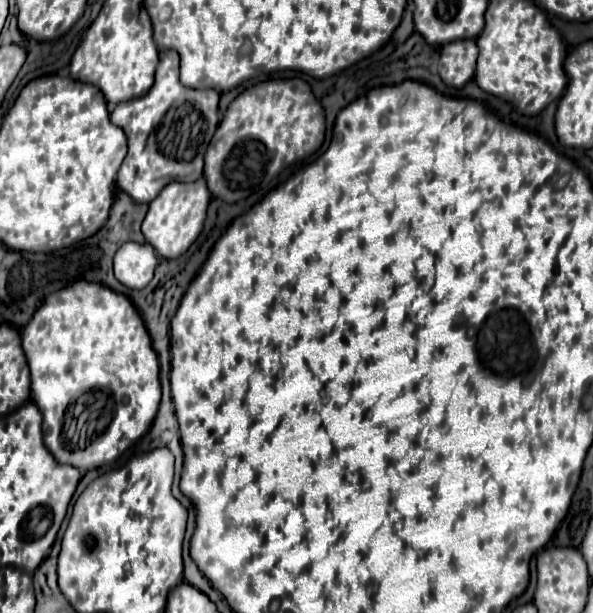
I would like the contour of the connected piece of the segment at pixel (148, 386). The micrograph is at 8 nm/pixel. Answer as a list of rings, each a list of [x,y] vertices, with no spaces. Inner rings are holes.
[[[74,282],[74,286],[66,286],[66,288],[50,294],[50,298],[46,298],[42,302],[42,306],[34,312],[32,320],[22,330],[22,348],[26,352],[30,374],[32,374],[32,400],[40,408],[40,412],[44,416],[44,424],[42,424],[44,444],[60,464],[76,466],[82,472],[88,472],[92,468],[100,468],[100,466],[116,460],[126,448],[130,448],[150,428],[150,424],[152,424],[152,420],[154,420],[154,416],[158,412],[158,404],[160,404],[158,356],[156,356],[156,352],[152,348],[150,334],[148,334],[138,310],[130,304],[130,300],[126,296],[122,296],[122,294],[110,290],[108,286],[102,286],[98,282]]]

